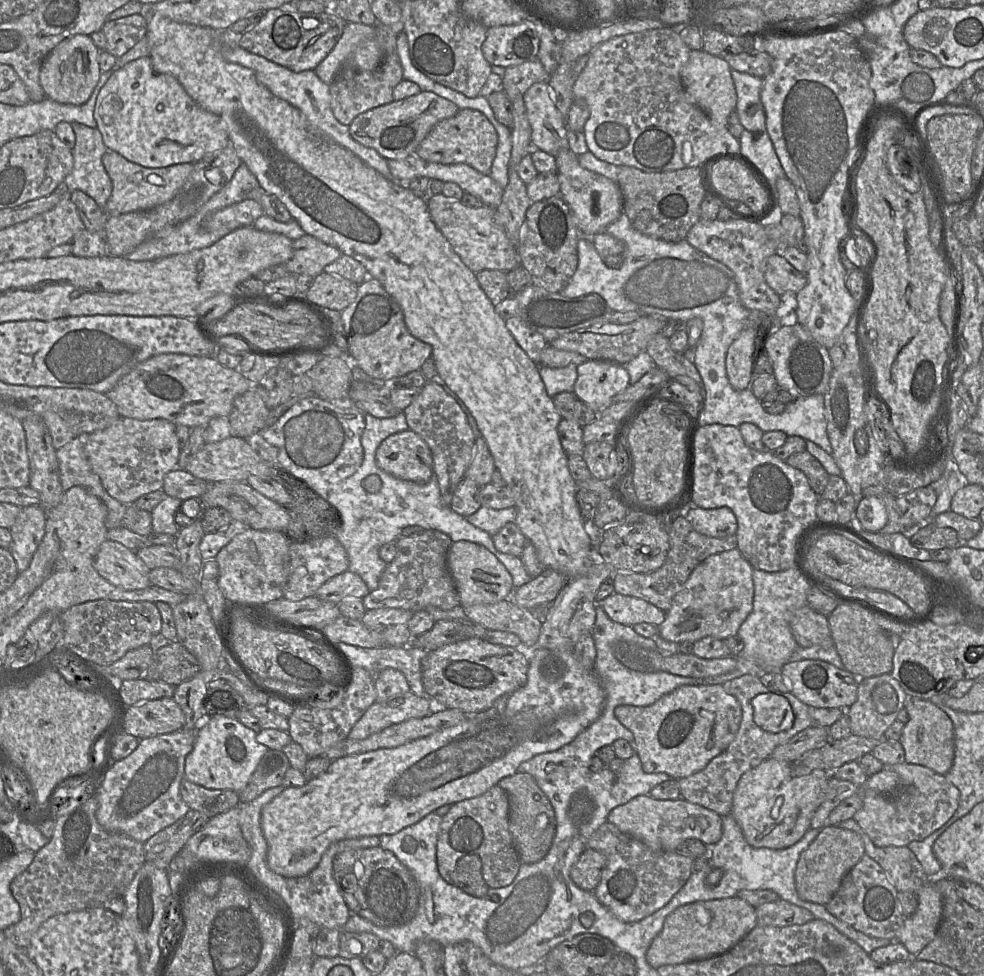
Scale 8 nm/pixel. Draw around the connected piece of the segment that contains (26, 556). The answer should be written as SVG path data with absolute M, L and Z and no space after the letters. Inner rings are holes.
M41 505L22 507L10 527L11 554L18 572L26 570L45 534L46 510Z

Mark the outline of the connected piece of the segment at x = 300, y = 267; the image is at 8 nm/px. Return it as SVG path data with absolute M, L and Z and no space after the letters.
M305 234L293 241L292 256L282 266L288 273L294 275L305 274L316 277L324 272L326 265L341 255L342 253L336 247Z

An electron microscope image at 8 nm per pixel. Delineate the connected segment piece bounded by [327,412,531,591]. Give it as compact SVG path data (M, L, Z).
M403 412L391 418L376 418L371 414L364 414L364 421L365 428L361 435L363 462L353 475L331 486L327 500L340 515L334 535L348 554L348 570L358 574L367 584L369 591L378 587L380 577L388 564L379 556L381 546L395 542L405 527L414 525L442 531L452 542L466 540L484 546L510 573L514 589L530 581L531 577L519 556L498 551L489 533L473 526L450 506L441 503L440 489L434 472L428 482L418 484L398 479L378 467L375 452L380 443L388 436L408 429Z

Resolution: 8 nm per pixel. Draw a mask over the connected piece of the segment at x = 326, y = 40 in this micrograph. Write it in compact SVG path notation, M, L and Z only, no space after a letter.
M286 3L264 12L260 21L250 30L238 36L240 46L294 72L315 70L335 47L343 34L345 24L333 11L333 5L321 13L300 12L294 3Z

